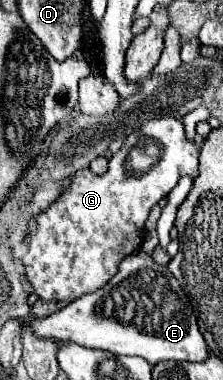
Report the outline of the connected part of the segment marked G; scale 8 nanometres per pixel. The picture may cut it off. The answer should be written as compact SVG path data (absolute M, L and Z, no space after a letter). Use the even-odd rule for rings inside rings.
M160 117L126 137L104 175L94 175L90 169L76 171L72 185L36 217L38 225L28 237L28 253L22 263L34 293L44 301L58 303L74 301L104 287L118 273L120 261L140 247L148 211L182 177L198 177L200 147L202 137L190 141L182 121Z

